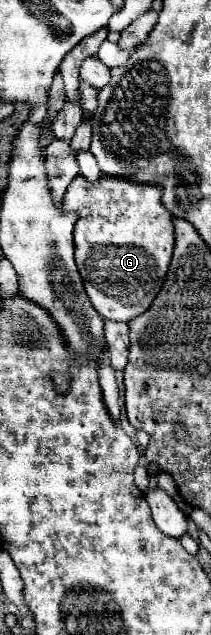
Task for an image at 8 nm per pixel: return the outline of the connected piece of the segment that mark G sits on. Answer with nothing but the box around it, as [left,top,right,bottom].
[60,177,174,323]

